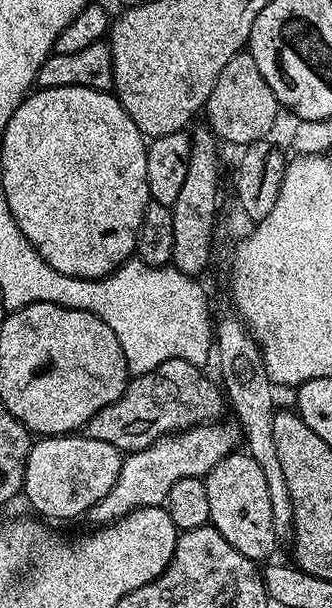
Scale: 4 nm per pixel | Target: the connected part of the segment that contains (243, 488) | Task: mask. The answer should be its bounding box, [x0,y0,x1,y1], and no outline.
[204,452,278,560]

